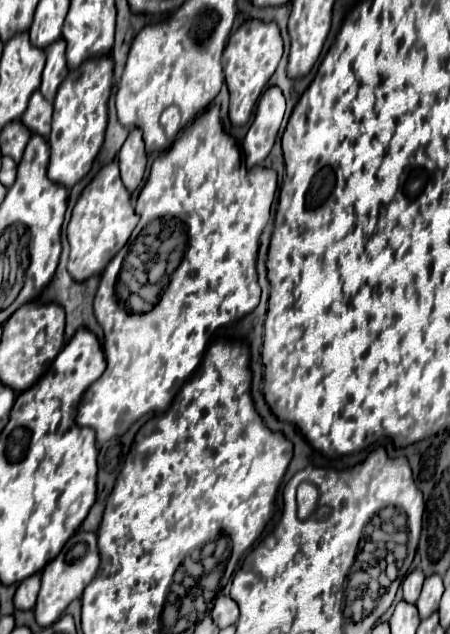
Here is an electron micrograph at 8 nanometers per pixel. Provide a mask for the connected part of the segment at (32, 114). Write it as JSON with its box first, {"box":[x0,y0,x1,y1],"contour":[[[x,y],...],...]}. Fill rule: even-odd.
{"box":[22,91,52,139],"contour":[[[36,91],[28,103],[26,113],[22,115],[24,127],[28,127],[32,133],[42,135],[48,139],[50,135],[50,123],[52,123],[52,103],[48,103],[40,91]]]}

